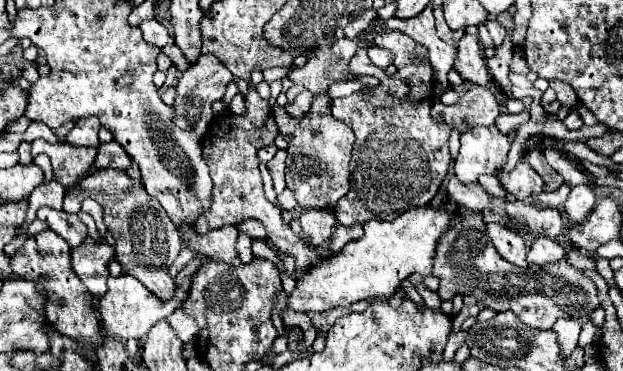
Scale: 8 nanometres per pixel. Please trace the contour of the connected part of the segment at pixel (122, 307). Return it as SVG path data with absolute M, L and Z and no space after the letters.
M122 273L120 277L110 277L108 291L98 301L98 311L102 315L106 335L122 339L122 341L128 341L128 339L144 340L154 323L158 323L160 319L166 319L170 313L176 311L178 305L182 305L184 297L188 295L188 287L190 287L190 281L184 281L184 285L174 293L174 297L168 303L162 303L154 295L150 295L148 289L142 289L142 283L138 279L134 279L126 273Z

